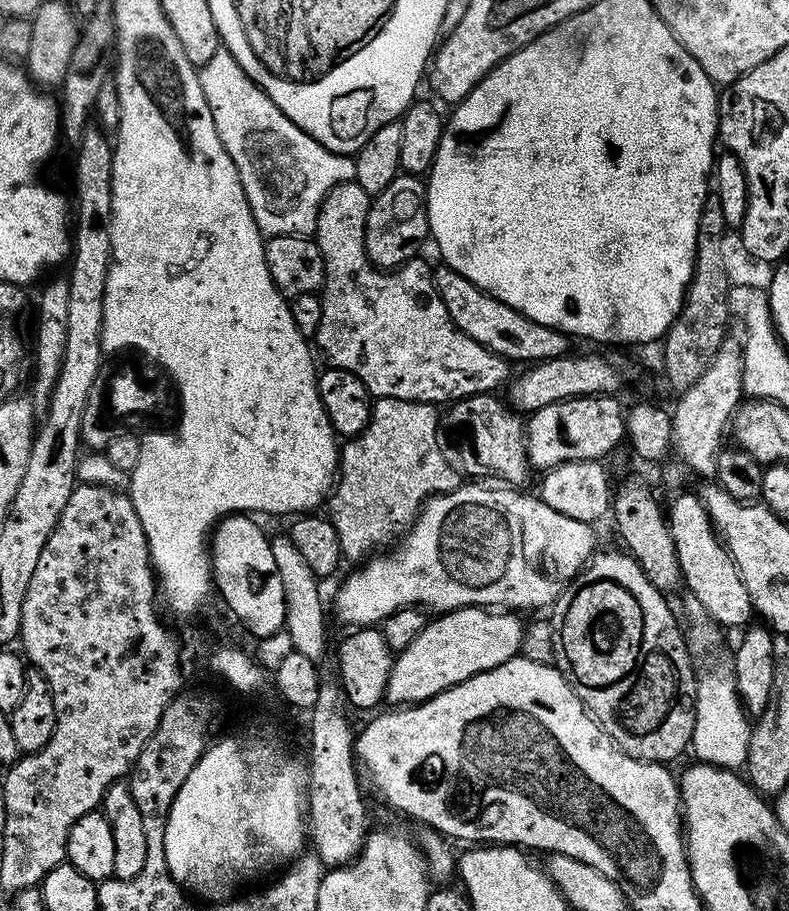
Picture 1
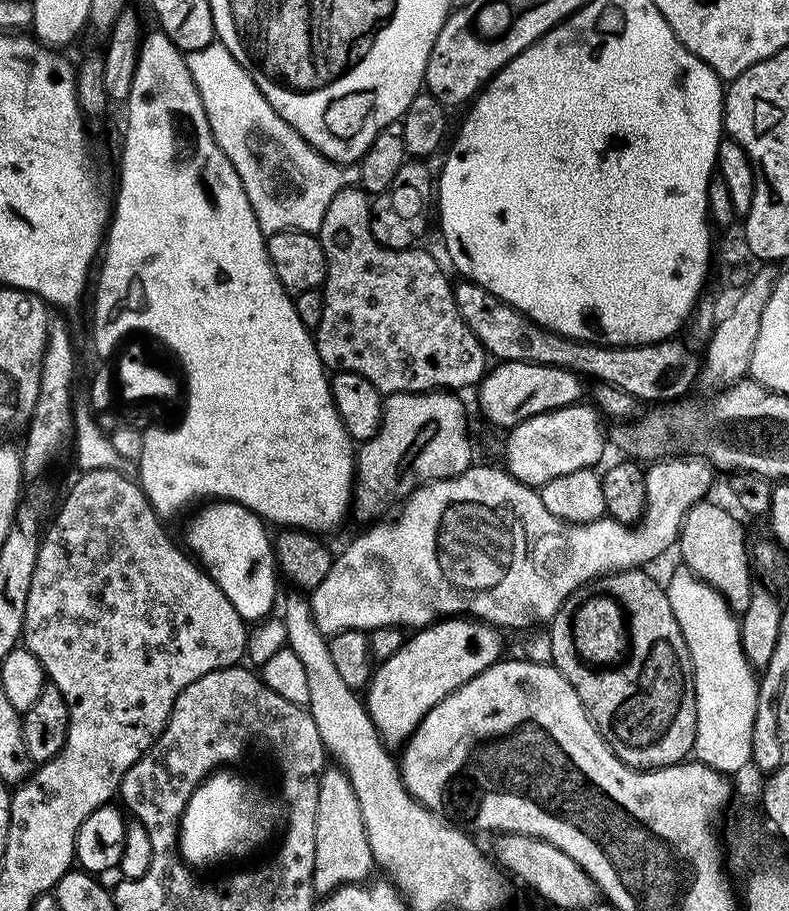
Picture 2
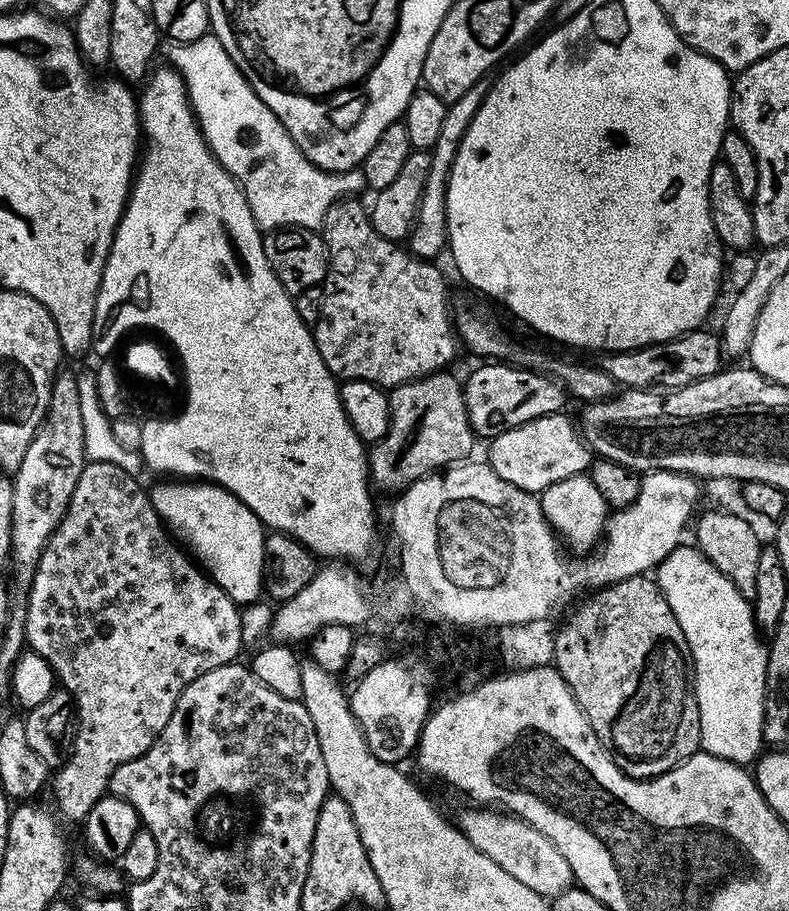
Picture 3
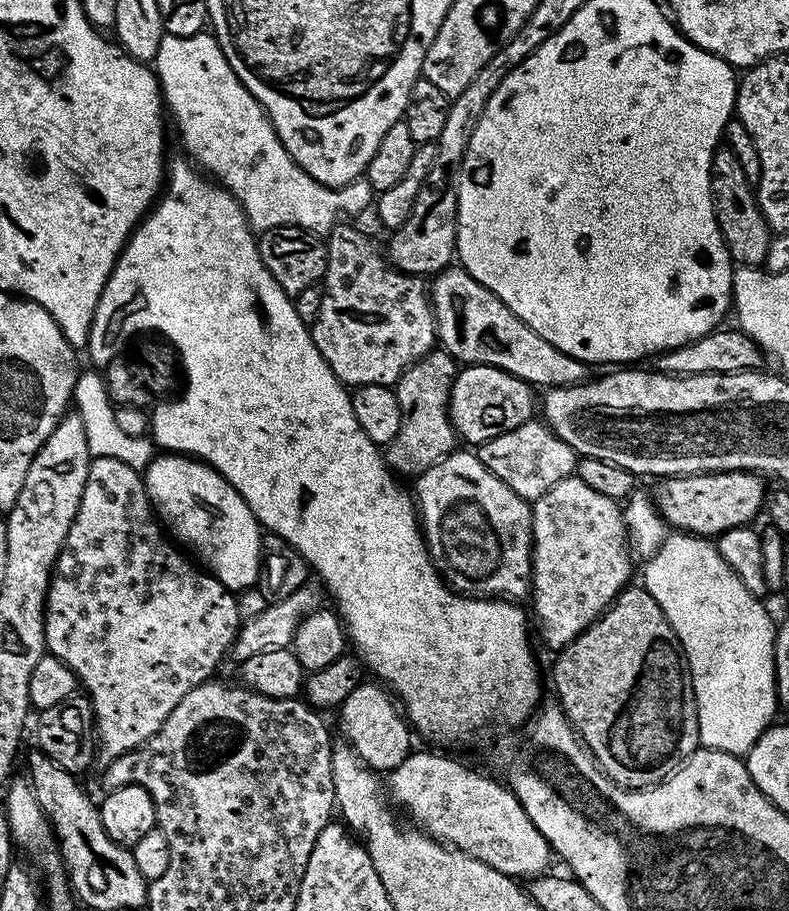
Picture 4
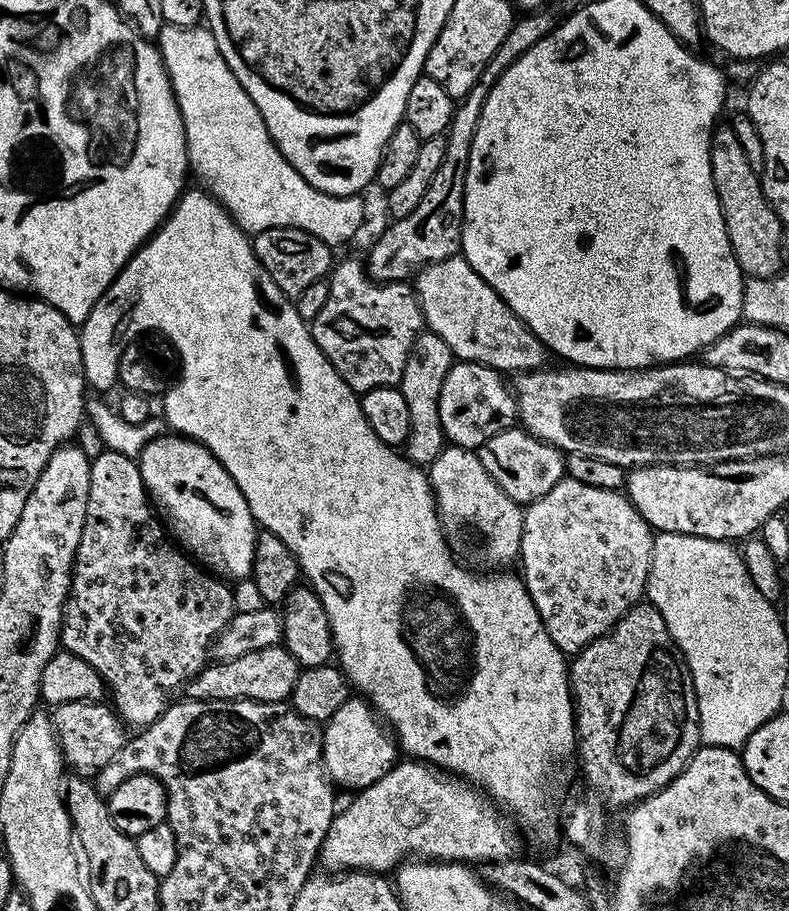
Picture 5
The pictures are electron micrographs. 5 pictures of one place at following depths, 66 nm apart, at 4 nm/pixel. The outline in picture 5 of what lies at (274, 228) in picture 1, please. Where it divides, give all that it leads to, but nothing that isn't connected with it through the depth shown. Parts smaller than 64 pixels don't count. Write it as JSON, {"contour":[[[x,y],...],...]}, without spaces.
{"contour":[[[164,24],[158,33],[158,49],[160,57],[164,60],[164,70],[172,85],[173,94],[176,98],[176,104],[180,108],[181,120],[185,126],[185,144],[188,147],[188,167],[201,180],[203,187],[207,189],[211,195],[215,196],[221,204],[224,205],[225,212],[240,225],[245,233],[255,234],[266,230],[267,228],[301,228],[303,232],[309,232],[311,236],[316,236],[322,242],[326,242],[330,246],[336,244],[344,244],[360,227],[364,224],[364,204],[360,201],[359,195],[355,196],[331,196],[322,190],[318,190],[314,186],[310,186],[306,182],[306,178],[302,178],[302,174],[298,174],[298,170],[294,170],[294,166],[290,166],[284,160],[284,156],[278,150],[278,146],[272,140],[272,135],[268,133],[266,122],[262,118],[262,114],[254,106],[254,102],[246,94],[244,87],[238,82],[238,78],[230,70],[230,66],[226,62],[226,58],[222,58],[222,54],[218,50],[218,42],[214,38],[214,34],[209,32],[207,27],[197,26],[195,28],[183,28],[182,26],[174,26],[173,24]]]}

